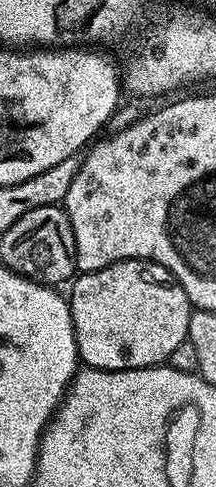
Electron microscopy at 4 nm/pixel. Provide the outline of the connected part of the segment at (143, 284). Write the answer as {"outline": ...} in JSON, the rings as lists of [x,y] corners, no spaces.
{"outline":[[[115,261],[112,265],[101,267],[97,271],[79,273],[70,282],[69,304],[71,307],[71,318],[73,319],[73,331],[75,332],[75,342],[79,352],[80,362],[84,366],[93,369],[148,369],[150,365],[162,365],[173,355],[177,343],[187,340],[189,331],[189,319],[193,312],[191,300],[185,295],[185,291],[176,283],[174,275],[165,267],[161,267],[152,261]]]}

